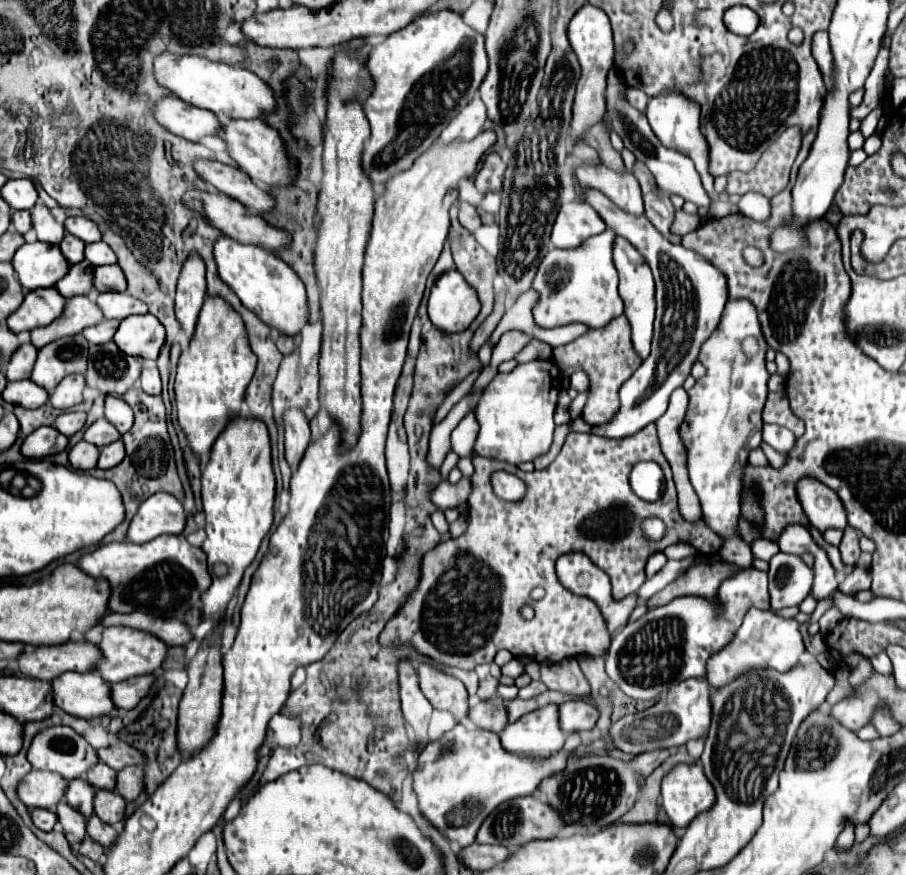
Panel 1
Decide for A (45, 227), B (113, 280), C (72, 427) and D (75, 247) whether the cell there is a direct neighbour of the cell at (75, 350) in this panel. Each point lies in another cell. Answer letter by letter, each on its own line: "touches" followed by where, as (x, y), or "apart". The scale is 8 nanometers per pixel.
A: apart
B: apart
C: apart
D: apart

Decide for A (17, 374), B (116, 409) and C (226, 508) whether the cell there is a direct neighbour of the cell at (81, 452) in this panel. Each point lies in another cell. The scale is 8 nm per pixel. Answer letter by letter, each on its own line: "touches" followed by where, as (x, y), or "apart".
A: apart
B: apart
C: apart

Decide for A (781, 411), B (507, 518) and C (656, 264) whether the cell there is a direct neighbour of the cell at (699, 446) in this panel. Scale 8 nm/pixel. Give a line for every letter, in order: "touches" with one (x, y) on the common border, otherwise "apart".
A: touches (762, 408)
B: touches (714, 531)
C: touches (713, 330)

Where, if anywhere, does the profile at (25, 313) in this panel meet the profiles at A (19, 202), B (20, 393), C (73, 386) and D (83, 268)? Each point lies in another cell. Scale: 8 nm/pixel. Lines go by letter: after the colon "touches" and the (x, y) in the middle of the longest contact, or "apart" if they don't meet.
A: apart
B: apart
C: apart
D: touches (59, 292)

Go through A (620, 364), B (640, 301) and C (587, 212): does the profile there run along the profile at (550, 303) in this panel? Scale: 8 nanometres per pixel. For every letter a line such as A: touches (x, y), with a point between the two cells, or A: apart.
A: touches (606, 324)
B: touches (617, 275)
C: touches (579, 244)

